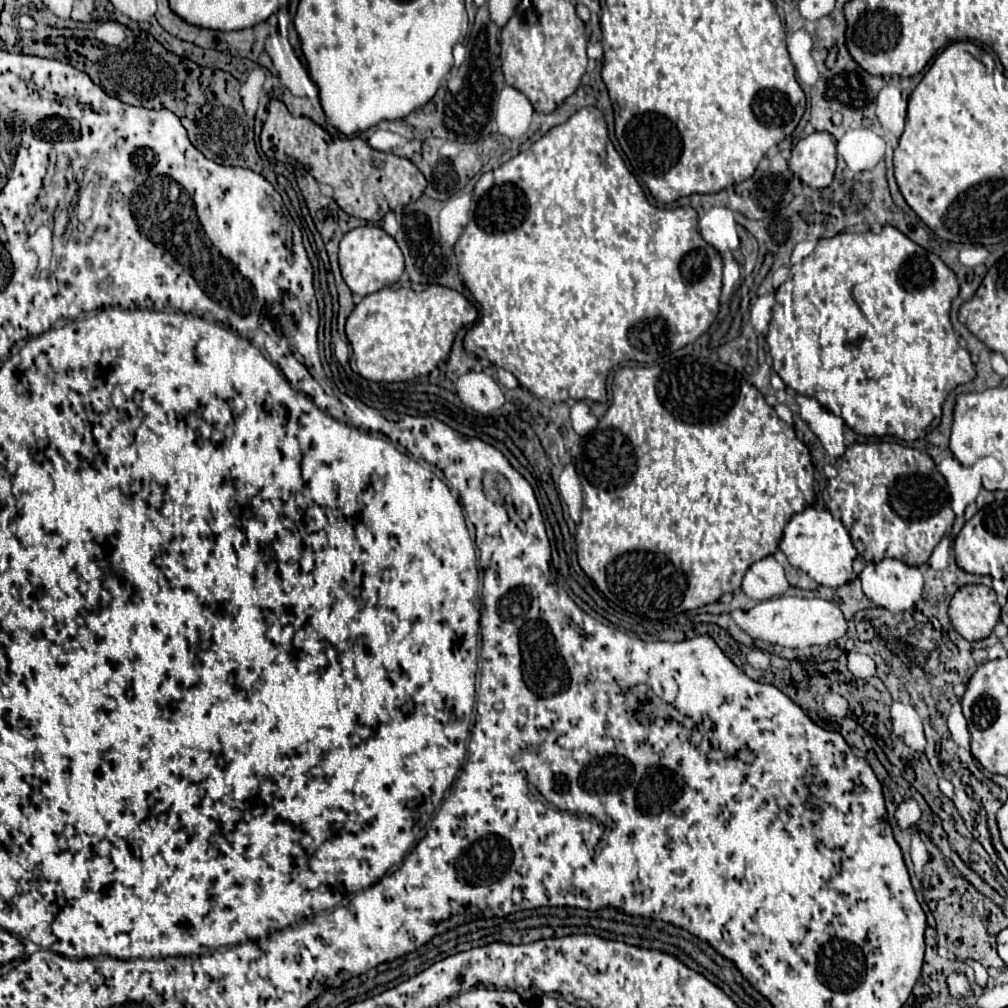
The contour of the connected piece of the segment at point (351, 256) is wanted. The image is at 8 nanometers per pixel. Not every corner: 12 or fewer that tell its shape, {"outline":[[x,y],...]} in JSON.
{"outline":[[380,227],[340,241],[344,283],[360,297],[398,283],[404,257]]}

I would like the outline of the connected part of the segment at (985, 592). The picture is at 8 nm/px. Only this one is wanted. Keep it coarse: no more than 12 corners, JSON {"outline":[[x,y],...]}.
{"outline":[[964,585],[948,609],[966,641],[986,639],[1000,603],[986,585]]}

